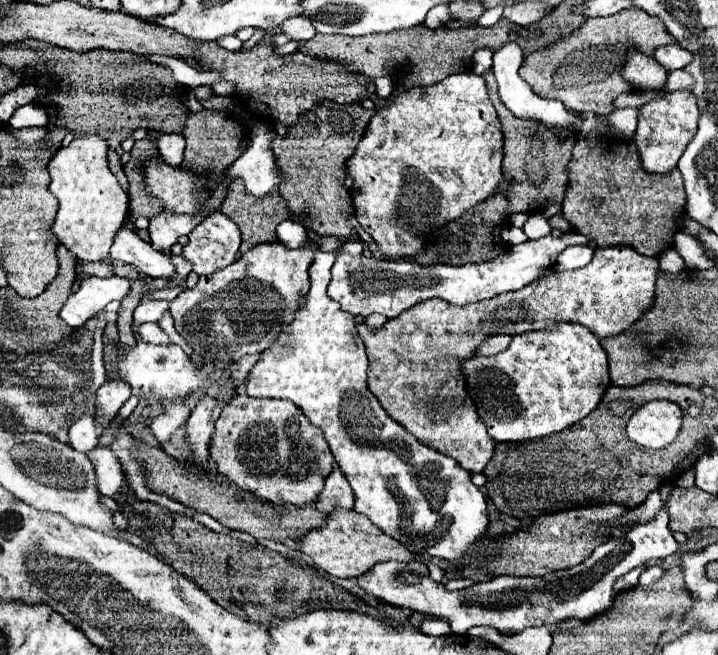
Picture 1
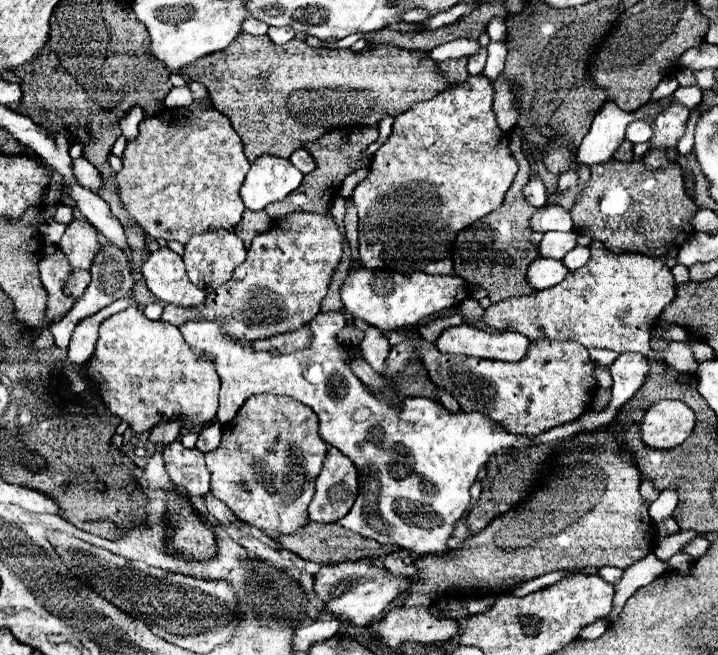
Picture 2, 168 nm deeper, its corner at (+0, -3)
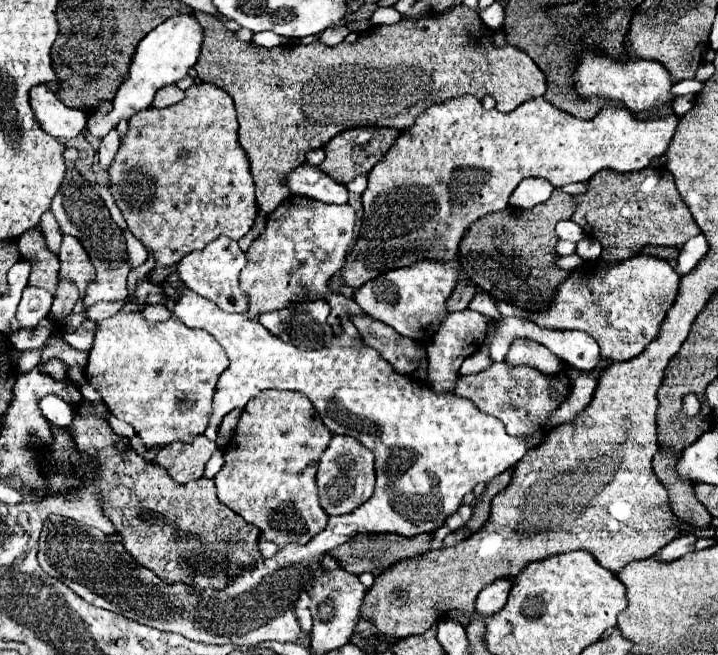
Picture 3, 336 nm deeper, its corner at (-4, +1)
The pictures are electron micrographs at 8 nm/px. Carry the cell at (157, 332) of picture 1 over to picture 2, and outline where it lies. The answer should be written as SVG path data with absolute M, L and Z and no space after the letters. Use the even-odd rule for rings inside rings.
M138 306L112 314L100 324L96 350L86 362L86 378L106 408L136 434L170 420L182 422L180 434L200 432L216 418L220 378L212 356L194 352L178 328L146 318Z

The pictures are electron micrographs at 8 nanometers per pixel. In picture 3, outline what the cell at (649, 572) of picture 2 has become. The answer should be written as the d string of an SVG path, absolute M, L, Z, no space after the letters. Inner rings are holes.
M680 534L678 538L674 538L670 544L666 544L660 552L658 552L658 560L662 562L670 562L676 560L684 554L688 554L692 550L692 544L696 542L694 534Z

